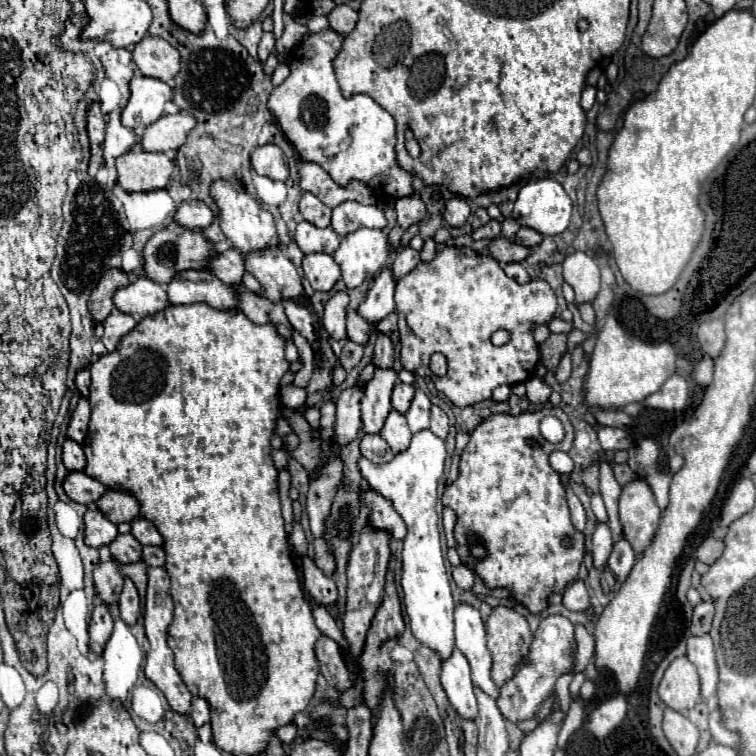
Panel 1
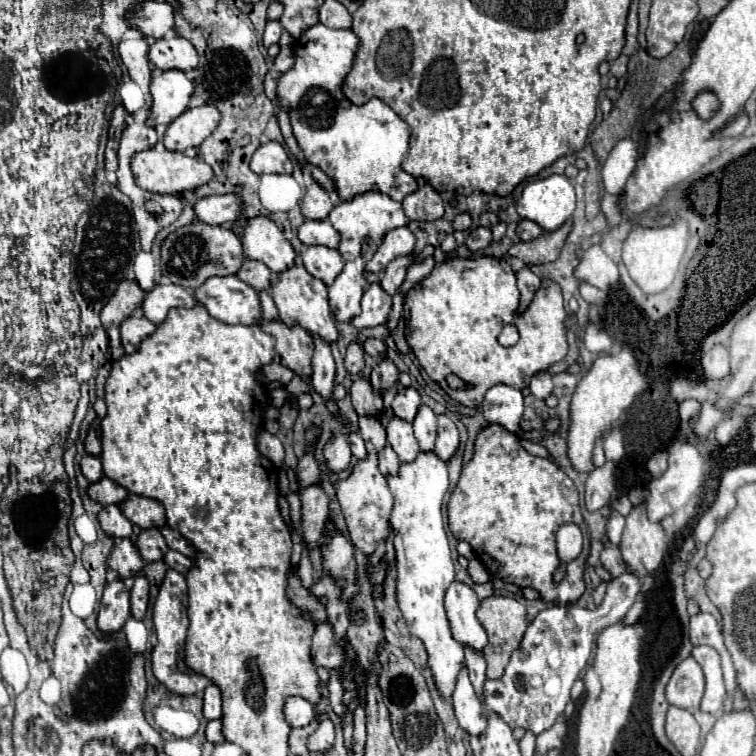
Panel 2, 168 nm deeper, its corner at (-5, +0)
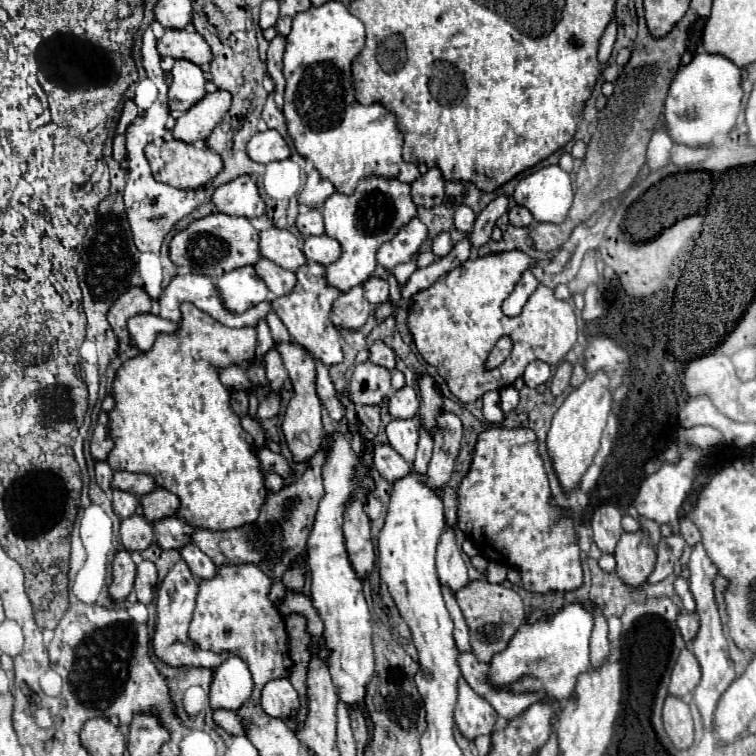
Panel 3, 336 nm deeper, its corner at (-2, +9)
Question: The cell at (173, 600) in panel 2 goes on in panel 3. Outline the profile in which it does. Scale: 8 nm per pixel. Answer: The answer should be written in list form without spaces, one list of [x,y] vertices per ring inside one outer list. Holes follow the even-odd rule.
[[[179,560],[169,574],[165,576],[165,580],[159,586],[157,592],[157,628],[155,628],[155,636],[153,636],[153,648],[155,654],[171,664],[171,666],[203,666],[203,668],[217,668],[221,662],[225,662],[225,658],[229,658],[231,654],[225,652],[211,652],[211,650],[201,650],[191,638],[189,638],[189,622],[193,616],[193,608],[195,608],[195,600],[197,600],[197,592],[199,592],[199,578],[189,570],[189,566],[185,564],[185,560]]]

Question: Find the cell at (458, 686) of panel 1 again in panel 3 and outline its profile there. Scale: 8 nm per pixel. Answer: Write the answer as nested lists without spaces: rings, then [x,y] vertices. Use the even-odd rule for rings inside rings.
[[[459,678],[459,700],[455,708],[455,724],[459,732],[467,740],[475,740],[477,736],[491,734],[497,724],[499,714],[481,698],[477,692],[471,690],[471,686]]]

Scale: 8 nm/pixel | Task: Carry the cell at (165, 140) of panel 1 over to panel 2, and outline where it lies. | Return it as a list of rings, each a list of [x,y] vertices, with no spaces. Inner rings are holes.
[[[214,105],[186,109],[168,125],[162,143],[170,151],[186,151],[188,147],[198,147],[216,129],[218,121],[220,113]]]

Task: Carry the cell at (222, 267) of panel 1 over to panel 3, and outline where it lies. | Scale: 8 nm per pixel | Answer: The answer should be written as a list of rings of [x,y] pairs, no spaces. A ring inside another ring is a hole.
[[[261,258],[257,264],[255,264],[255,270],[257,274],[265,280],[267,288],[275,294],[275,296],[285,296],[285,294],[291,294],[293,286],[297,284],[297,276],[291,272],[291,270],[285,270],[273,262],[269,262],[267,258]]]

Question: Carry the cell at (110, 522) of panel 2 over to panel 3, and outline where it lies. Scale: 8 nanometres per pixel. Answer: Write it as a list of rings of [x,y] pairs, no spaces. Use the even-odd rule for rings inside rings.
[[[113,490],[113,510],[121,516],[127,518],[131,514],[135,514],[135,508],[139,504],[139,498],[131,492],[123,492],[123,490]]]

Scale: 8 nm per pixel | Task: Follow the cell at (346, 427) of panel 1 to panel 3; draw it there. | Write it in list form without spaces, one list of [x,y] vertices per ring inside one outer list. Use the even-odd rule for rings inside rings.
[[[319,450],[305,474],[289,484],[283,486],[279,492],[269,492],[265,498],[265,504],[261,506],[261,514],[253,524],[245,524],[241,528],[233,530],[197,530],[193,534],[193,544],[197,544],[217,566],[227,564],[259,564],[261,570],[273,580],[281,580],[285,570],[289,570],[299,556],[305,556],[305,544],[309,538],[309,532],[313,528],[317,504],[323,496],[323,482],[321,482],[321,468],[325,462],[325,450]]]

